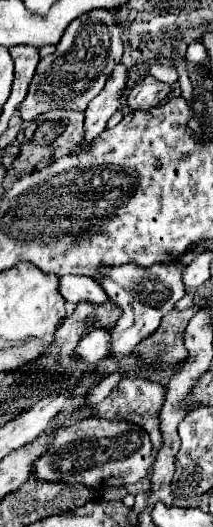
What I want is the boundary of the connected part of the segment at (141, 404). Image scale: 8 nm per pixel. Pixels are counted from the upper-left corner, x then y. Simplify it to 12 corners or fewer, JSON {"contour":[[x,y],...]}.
{"contour":[[126,376],[92,408],[134,422],[162,448],[160,410],[168,388]]}

